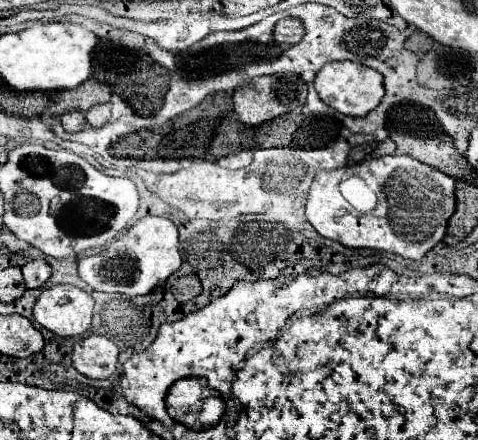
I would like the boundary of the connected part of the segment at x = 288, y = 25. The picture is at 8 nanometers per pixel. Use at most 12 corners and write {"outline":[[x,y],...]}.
{"outline":[[297,17],[275,25],[275,43],[295,45],[303,39],[305,27]]}

